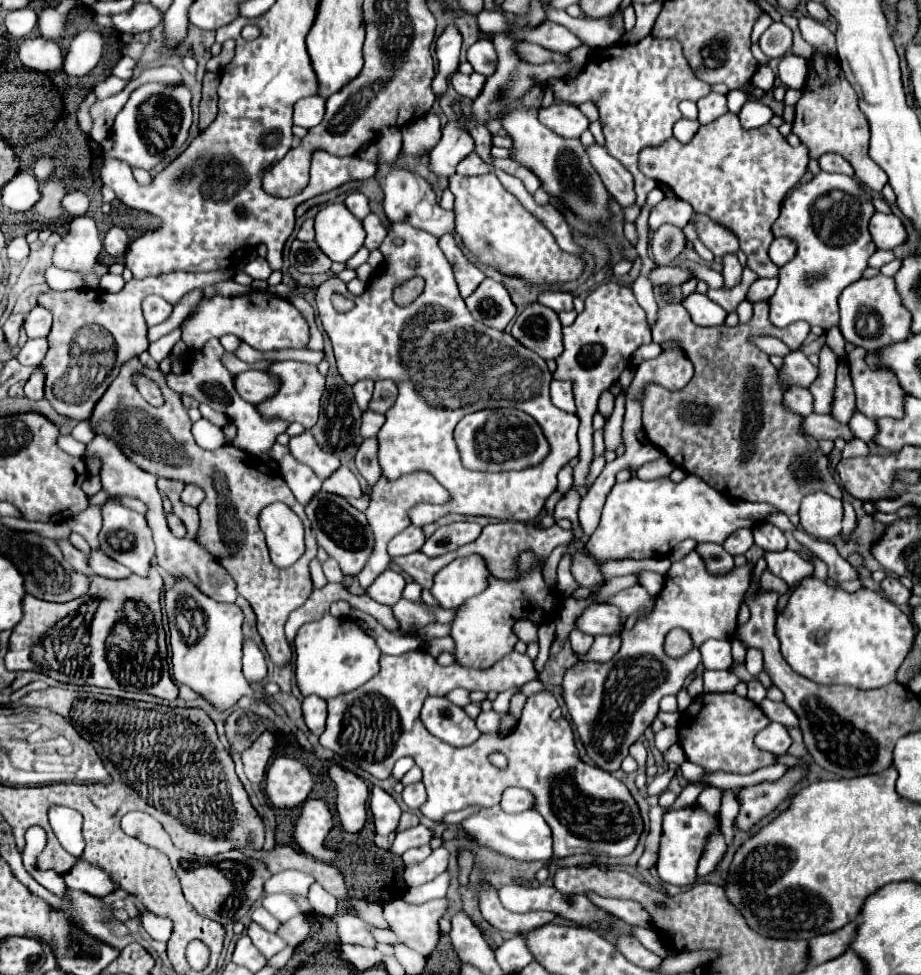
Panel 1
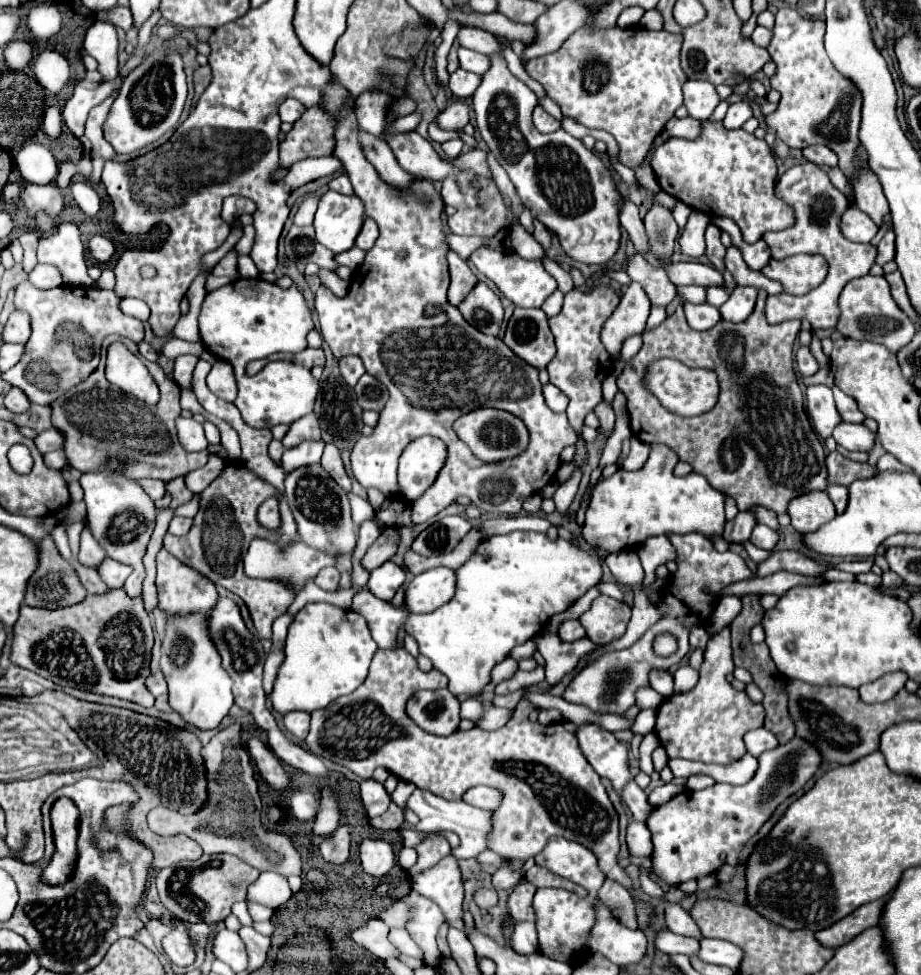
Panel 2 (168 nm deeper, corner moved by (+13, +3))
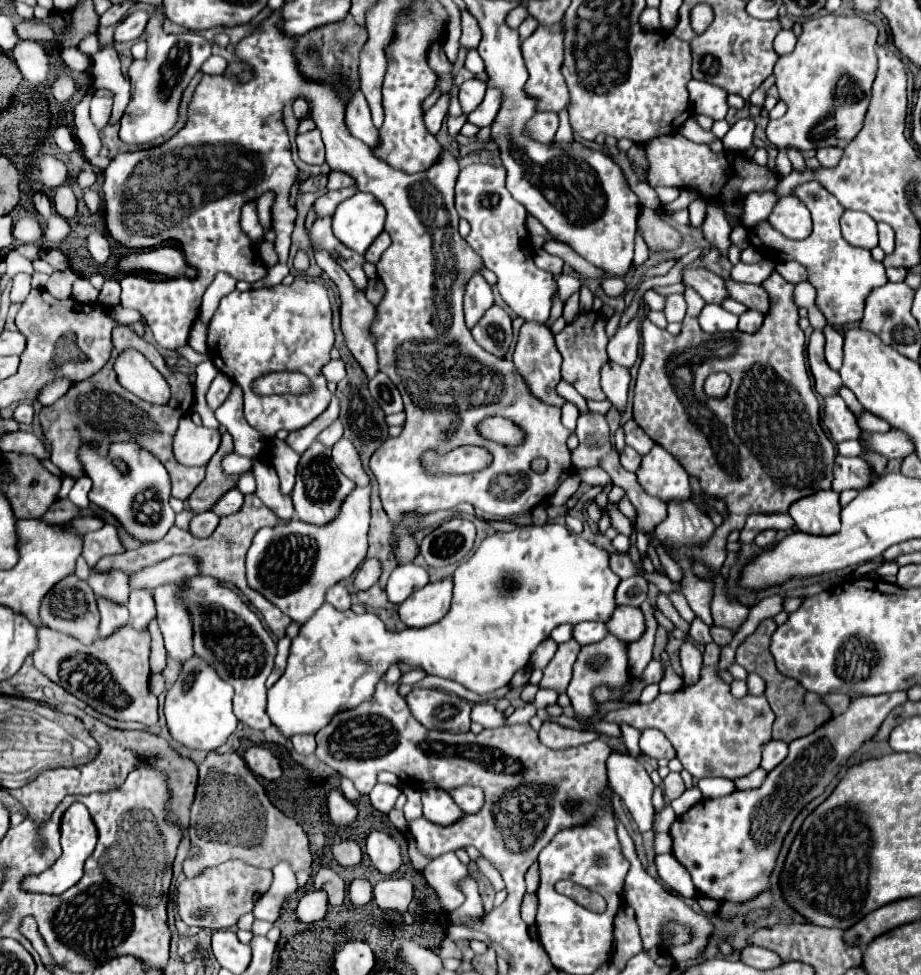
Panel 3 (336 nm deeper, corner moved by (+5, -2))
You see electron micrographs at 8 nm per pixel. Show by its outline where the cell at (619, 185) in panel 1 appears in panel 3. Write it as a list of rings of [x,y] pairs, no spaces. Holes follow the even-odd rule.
[[[695,266],[681,268],[681,282],[697,290],[705,302],[721,304],[721,300],[727,298],[723,278],[705,268],[695,268]]]

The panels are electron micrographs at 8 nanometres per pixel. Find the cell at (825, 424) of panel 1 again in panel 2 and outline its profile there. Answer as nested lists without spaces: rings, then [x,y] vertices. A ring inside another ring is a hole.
[[[839,423],[833,431],[835,441],[849,449],[849,451],[871,451],[875,445],[875,433],[869,431],[865,425],[853,425],[853,423]]]

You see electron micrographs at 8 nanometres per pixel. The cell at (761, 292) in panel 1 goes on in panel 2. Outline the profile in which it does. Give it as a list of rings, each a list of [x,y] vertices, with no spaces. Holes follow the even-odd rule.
[[[735,287],[729,301],[719,307],[721,317],[731,323],[741,323],[747,319],[755,307],[757,289],[755,287]]]

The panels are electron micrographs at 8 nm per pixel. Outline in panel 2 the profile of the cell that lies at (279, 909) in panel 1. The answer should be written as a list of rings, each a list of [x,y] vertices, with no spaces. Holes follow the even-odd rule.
[[[251,903],[251,905],[249,905],[249,915],[253,917],[253,921],[267,921],[267,919],[271,919],[273,909],[263,907],[263,905],[259,905],[259,903]]]

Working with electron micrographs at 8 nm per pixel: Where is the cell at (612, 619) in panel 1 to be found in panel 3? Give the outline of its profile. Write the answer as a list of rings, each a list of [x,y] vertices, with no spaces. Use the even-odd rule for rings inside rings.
[[[617,606],[611,618],[605,622],[607,632],[617,636],[621,642],[629,644],[641,638],[645,630],[645,620],[641,608],[635,606]]]

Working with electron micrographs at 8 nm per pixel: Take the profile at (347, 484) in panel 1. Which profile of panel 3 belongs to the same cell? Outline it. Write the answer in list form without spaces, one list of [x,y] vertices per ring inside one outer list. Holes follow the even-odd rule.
[[[341,438],[335,446],[333,446],[333,462],[337,464],[337,468],[347,476],[351,478],[357,486],[367,486],[369,484],[369,476],[365,474],[363,466],[361,466],[361,460],[359,460],[359,454],[355,452],[353,444],[347,440],[347,438]]]

